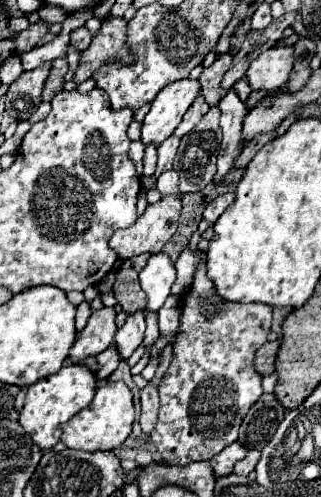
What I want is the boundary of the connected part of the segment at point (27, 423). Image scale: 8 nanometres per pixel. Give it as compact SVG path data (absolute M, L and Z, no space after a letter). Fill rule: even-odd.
M64 365L58 373L28 387L28 395L22 407L22 427L40 449L52 449L62 435L60 425L74 417L80 409L90 405L96 393L96 377L88 367Z

